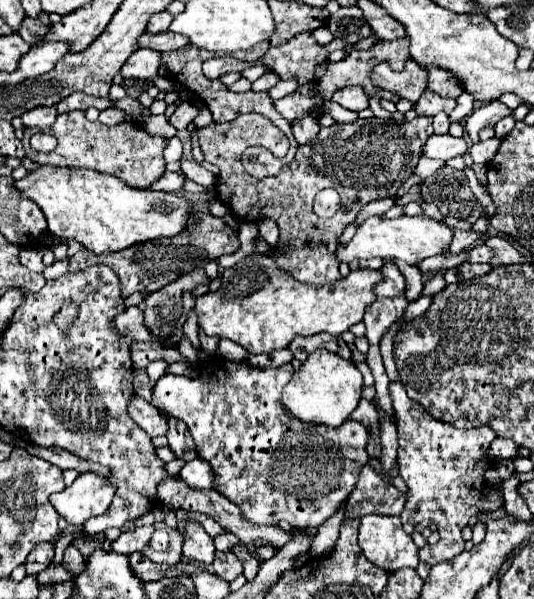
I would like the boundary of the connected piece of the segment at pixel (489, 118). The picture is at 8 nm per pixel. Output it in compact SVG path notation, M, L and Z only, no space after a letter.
M492 100L492 102L484 104L482 108L474 110L474 112L466 118L464 128L466 128L468 136L470 136L470 140L472 140L472 142L478 142L480 130L484 130L484 128L488 128L488 126L494 126L500 118L504 118L504 116L508 116L508 114L512 114L510 108L506 108L500 100Z

